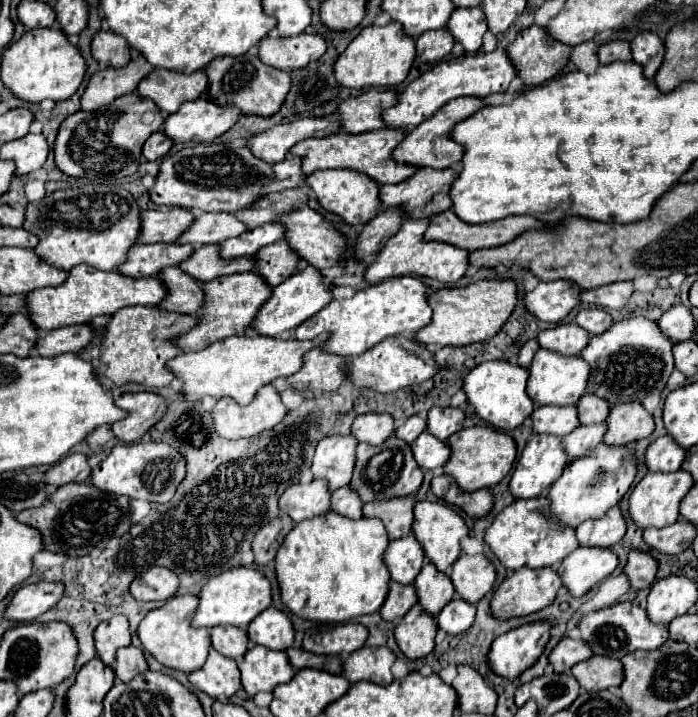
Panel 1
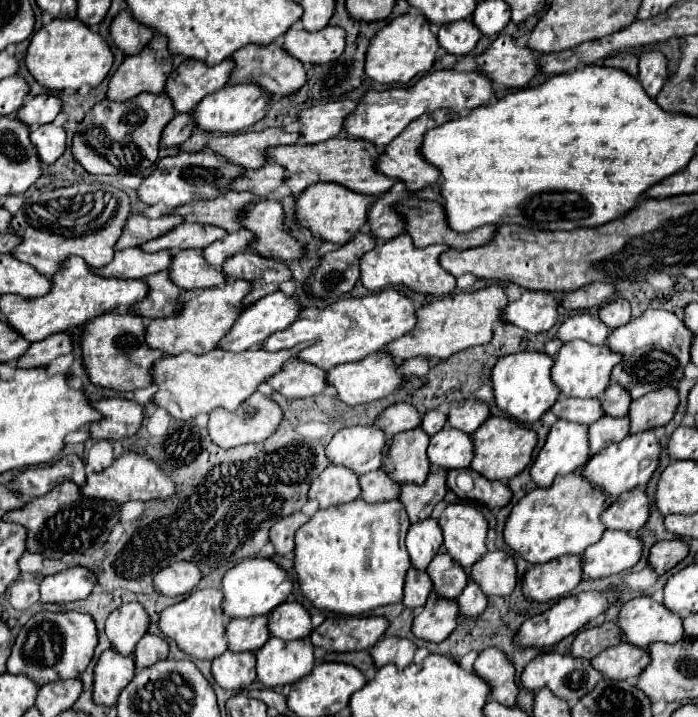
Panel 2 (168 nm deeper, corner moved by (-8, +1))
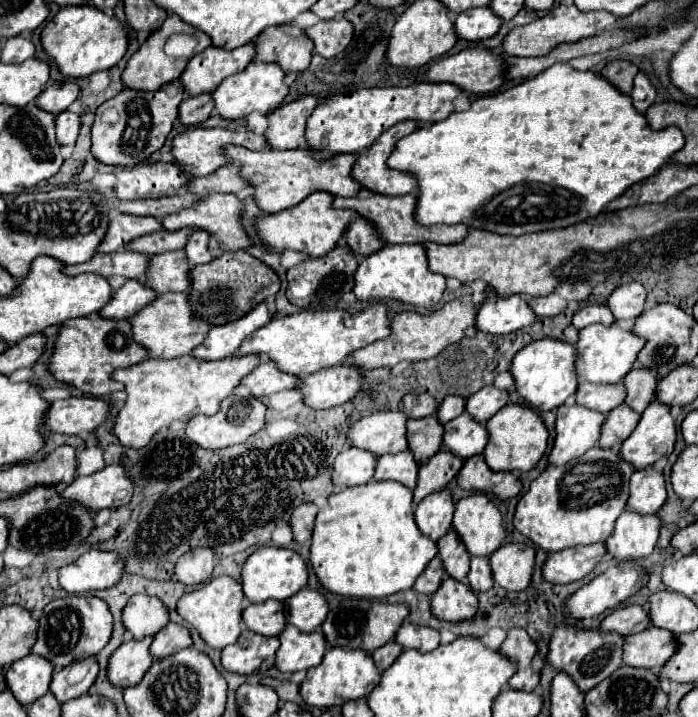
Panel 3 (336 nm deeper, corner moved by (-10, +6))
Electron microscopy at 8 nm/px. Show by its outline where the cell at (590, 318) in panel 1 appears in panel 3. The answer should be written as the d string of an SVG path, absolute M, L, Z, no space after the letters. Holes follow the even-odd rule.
M629 282L619 286L607 306L611 308L615 320L623 320L623 318L639 318L645 310L645 298L647 298L647 290L643 288L643 284L639 282Z

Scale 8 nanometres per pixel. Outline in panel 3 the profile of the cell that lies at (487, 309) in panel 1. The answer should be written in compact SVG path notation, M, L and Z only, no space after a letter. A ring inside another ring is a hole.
M461 296L457 300L451 300L441 310L435 310L435 312L423 314L423 316L417 312L399 312L391 320L391 334L387 338L377 340L361 350L355 350L347 362L355 364L355 368L375 370L381 366L393 368L395 364L399 364L403 360L419 362L419 360L435 358L443 348L459 342L459 338L465 336L463 332L473 326L475 312L477 312L477 306L473 306L471 296Z

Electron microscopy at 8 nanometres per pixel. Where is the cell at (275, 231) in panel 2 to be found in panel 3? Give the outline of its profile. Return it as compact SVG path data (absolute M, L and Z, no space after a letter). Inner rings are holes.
M211 194L211 196L205 196L205 198L197 200L189 208L183 208L175 214L163 216L161 226L167 232L175 232L175 230L181 230L181 228L207 230L211 252L243 250L243 248L249 246L249 240L247 240L247 234L243 232L243 228L239 226L239 208L241 208L241 200L235 194Z

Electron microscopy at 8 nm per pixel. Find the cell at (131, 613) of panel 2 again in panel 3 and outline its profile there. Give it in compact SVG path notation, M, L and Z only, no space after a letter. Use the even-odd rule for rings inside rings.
M135 594L131 596L131 600L123 610L123 624L133 634L135 640L157 634L161 628L167 626L167 622L169 622L169 610L155 596Z

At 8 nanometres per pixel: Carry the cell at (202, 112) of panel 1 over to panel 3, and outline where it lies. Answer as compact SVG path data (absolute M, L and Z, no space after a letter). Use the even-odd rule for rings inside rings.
M251 62L243 72L237 72L231 78L225 78L213 92L213 100L215 100L215 110L219 112L221 118L237 120L237 118L249 116L251 112L269 114L283 102L287 94L289 94L289 86L285 86L285 72L281 70L279 64Z

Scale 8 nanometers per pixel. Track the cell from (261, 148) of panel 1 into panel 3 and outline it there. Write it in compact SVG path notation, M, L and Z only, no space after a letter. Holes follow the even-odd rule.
M189 128L173 138L171 154L173 154L173 162L179 164L183 172L199 178L199 176L207 176L215 172L217 168L229 162L229 158L223 154L225 144L235 144L235 146L243 146L249 150L263 150L265 148L263 140L265 138L255 132L235 132L235 130L225 130L225 128Z

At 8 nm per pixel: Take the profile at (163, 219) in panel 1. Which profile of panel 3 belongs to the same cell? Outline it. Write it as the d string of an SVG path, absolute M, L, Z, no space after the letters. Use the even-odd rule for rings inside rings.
M111 212L111 226L107 228L107 236L103 236L103 244L99 244L99 252L123 250L125 244L131 242L133 238L139 238L155 230L161 230L157 218Z

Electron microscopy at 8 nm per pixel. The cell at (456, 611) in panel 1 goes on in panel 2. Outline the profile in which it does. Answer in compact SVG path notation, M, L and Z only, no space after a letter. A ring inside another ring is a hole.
M469 581L467 587L463 589L463 593L457 597L457 605L459 605L459 613L463 617L477 617L485 611L487 597L481 593L481 589L473 581Z

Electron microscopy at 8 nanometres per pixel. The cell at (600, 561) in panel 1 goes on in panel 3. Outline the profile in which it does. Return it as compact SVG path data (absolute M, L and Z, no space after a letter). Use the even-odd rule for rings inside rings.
M625 510L615 520L613 534L605 540L607 552L619 560L637 560L649 556L657 544L661 524L663 522L657 514L639 516Z

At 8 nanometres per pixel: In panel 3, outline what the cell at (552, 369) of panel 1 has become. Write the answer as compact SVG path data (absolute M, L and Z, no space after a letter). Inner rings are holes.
M591 324L579 332L579 342L575 344L575 348L579 352L577 374L581 380L587 380L587 382L617 384L633 368L643 344L645 344L645 340L641 336L637 336L629 330L621 330L617 324L611 324L611 326Z

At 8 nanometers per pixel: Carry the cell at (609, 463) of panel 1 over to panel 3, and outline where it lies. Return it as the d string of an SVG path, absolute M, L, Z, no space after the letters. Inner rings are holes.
M653 400L641 414L633 434L621 444L619 454L623 460L631 462L633 468L645 468L647 464L655 464L663 456L669 456L673 452L675 438L677 430L671 408Z

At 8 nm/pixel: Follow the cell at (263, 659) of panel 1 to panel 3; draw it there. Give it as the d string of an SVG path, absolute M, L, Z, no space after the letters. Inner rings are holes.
M287 624L287 628L279 636L281 648L277 652L275 666L281 672L297 672L297 670L309 670L311 666L317 666L323 660L327 642L323 640L323 632L299 632L293 624Z

